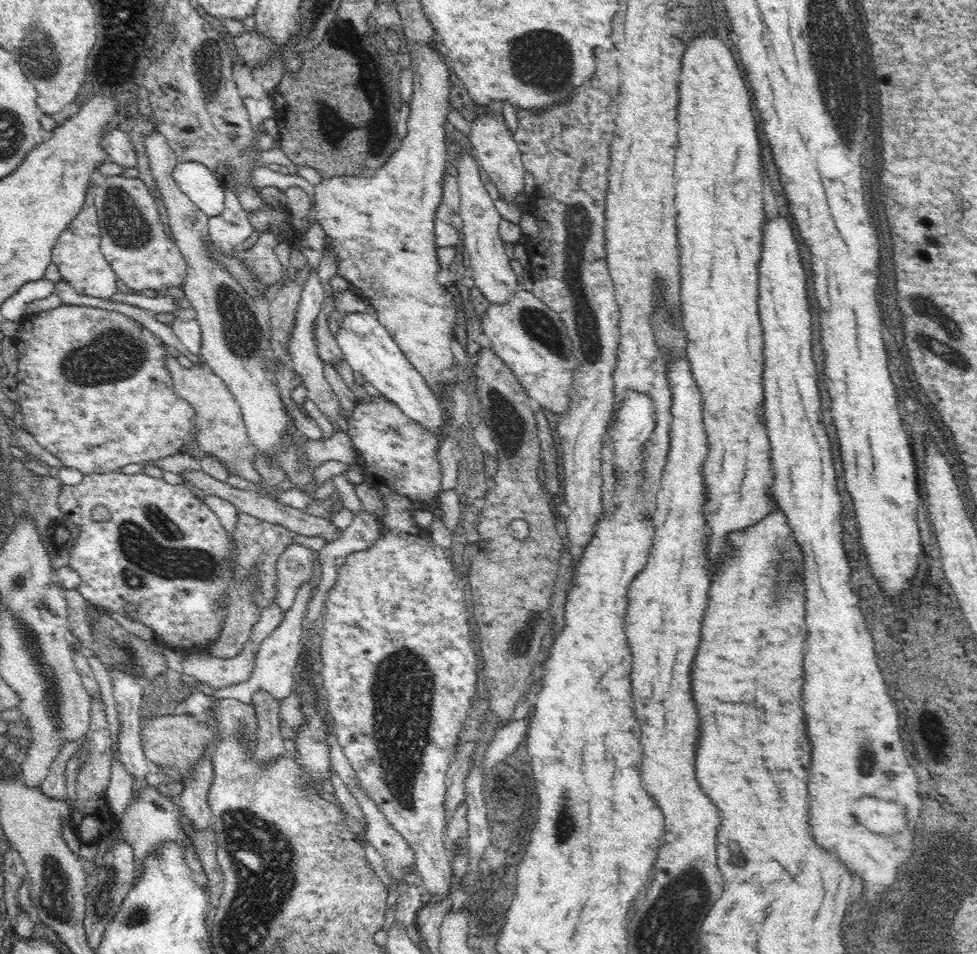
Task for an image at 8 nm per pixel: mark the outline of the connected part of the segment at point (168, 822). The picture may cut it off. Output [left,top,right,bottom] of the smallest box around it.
[119,786,181,876]

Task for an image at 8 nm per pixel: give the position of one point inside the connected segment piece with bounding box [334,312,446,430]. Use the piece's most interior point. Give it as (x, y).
(369, 348)

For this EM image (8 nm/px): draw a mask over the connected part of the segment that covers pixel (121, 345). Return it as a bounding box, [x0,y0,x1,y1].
[12,304,194,474]

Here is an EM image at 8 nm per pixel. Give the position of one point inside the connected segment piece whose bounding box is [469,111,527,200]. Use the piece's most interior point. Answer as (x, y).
(495, 147)

